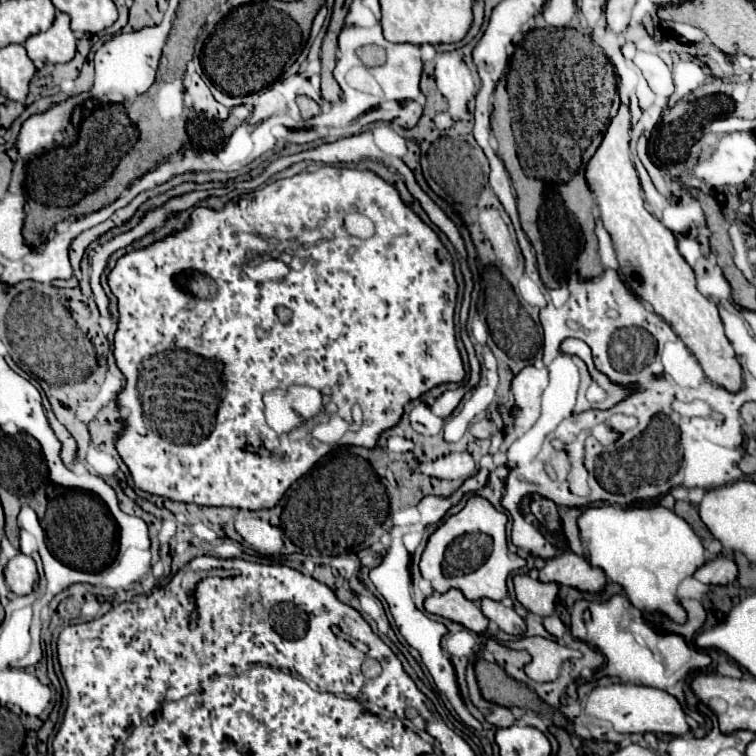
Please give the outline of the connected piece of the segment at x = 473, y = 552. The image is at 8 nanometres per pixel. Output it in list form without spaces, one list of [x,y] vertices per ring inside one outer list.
[[[471,497],[467,505],[451,515],[427,541],[419,569],[437,593],[445,593],[451,587],[459,589],[467,599],[479,601],[489,597],[501,601],[507,595],[507,575],[525,565],[519,557],[509,557],[505,541],[507,515],[497,511],[487,499]]]

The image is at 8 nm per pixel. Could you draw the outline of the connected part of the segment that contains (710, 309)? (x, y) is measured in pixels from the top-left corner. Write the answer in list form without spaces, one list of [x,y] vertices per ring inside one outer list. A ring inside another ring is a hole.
[[[621,105],[619,113],[611,119],[603,143],[585,167],[587,183],[601,211],[601,221],[613,241],[613,249],[619,261],[619,273],[629,291],[637,299],[647,301],[655,309],[655,313],[673,327],[673,331],[697,357],[705,375],[715,385],[737,393],[743,387],[741,365],[732,344],[723,333],[717,305],[713,305],[705,295],[697,291],[695,273],[677,251],[675,235],[645,209],[643,189],[639,185],[639,177],[629,153],[629,127],[631,113],[625,105]]]

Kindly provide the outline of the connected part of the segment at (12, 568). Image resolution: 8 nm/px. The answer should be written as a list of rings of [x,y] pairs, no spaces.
[[[23,553],[15,555],[5,567],[5,581],[9,589],[17,595],[29,595],[37,583],[35,561]]]

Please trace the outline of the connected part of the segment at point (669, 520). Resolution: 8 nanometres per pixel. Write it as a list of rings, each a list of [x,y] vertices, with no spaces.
[[[605,505],[589,507],[579,517],[579,529],[589,539],[591,565],[601,567],[607,579],[619,583],[633,607],[663,613],[675,623],[687,621],[687,613],[677,599],[677,587],[705,563],[705,547],[683,517],[661,505],[647,509]]]

